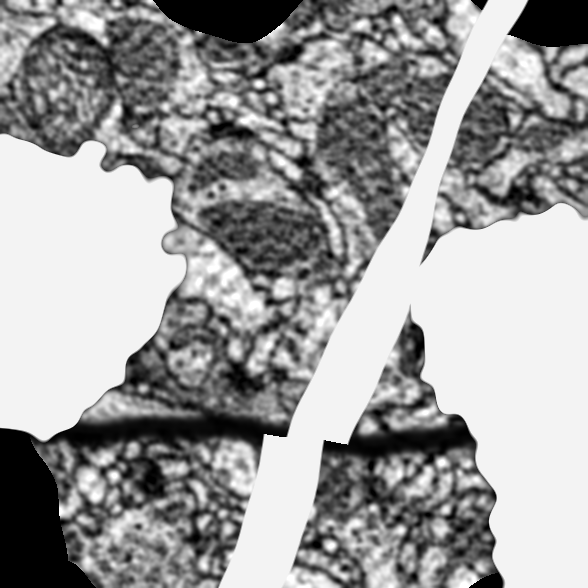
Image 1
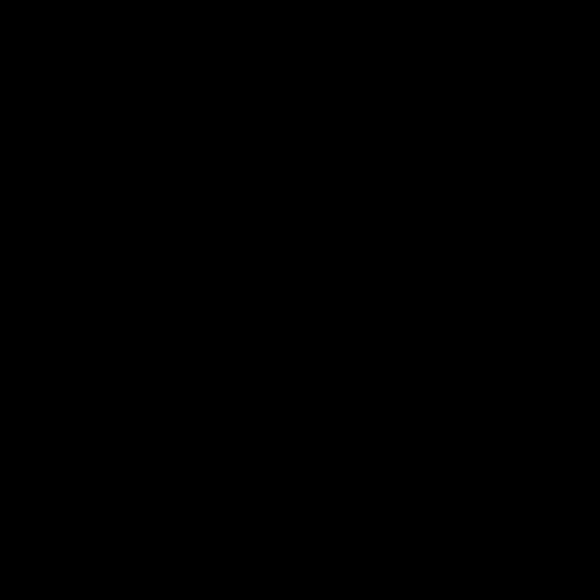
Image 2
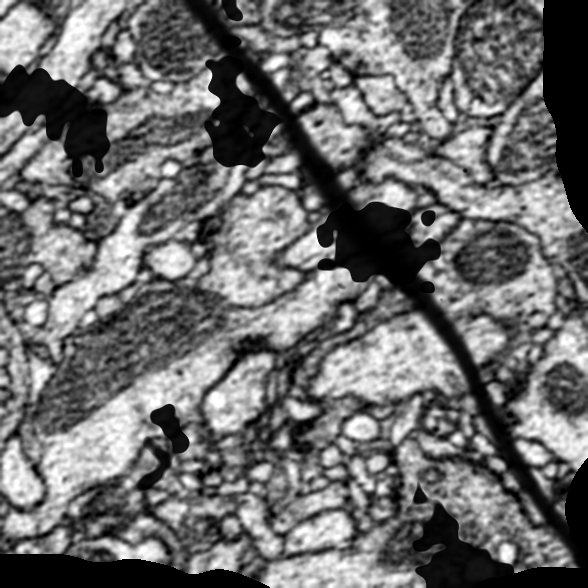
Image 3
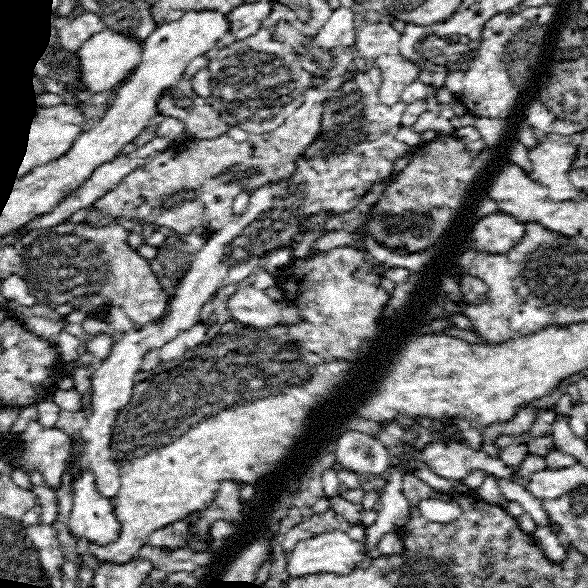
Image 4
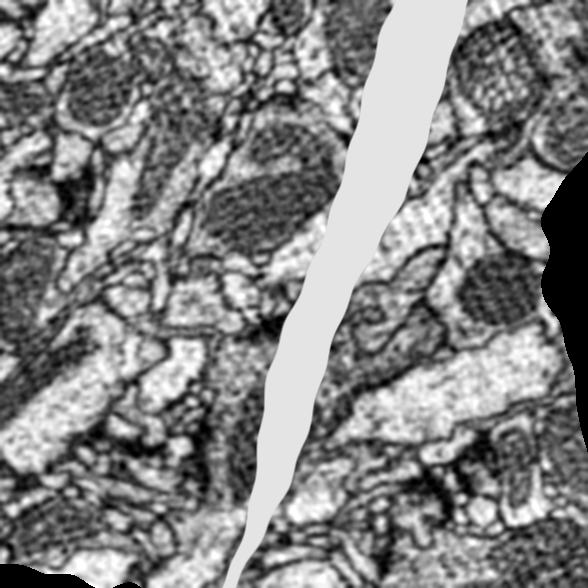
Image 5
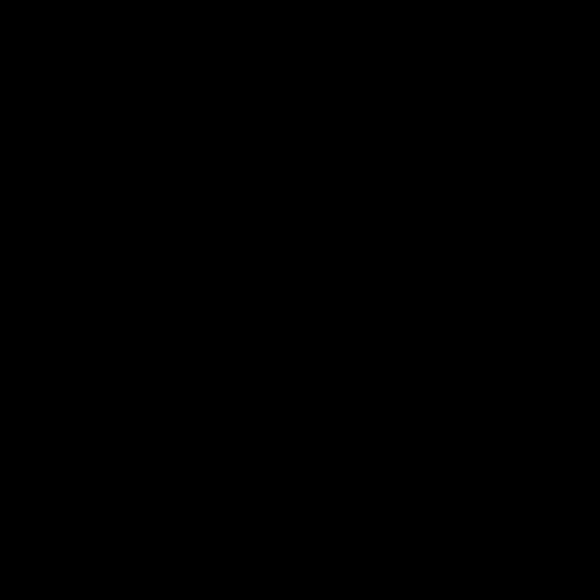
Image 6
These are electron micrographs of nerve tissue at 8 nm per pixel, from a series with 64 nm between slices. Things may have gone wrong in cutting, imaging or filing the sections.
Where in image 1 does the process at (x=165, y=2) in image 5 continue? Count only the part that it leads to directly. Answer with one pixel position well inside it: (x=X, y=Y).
(x=363, y=26)

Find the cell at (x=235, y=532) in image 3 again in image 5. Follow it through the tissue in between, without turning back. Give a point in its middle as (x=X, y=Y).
(x=160, y=535)

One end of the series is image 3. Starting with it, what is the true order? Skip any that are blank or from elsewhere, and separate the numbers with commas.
3, 4, 1, 5

